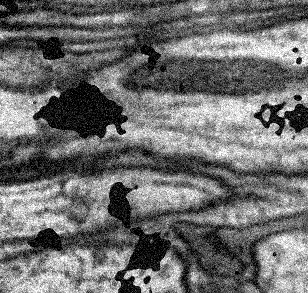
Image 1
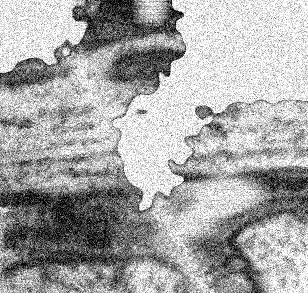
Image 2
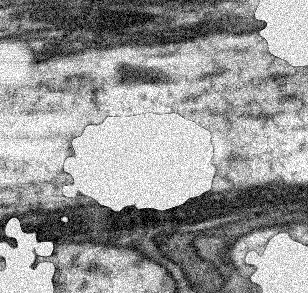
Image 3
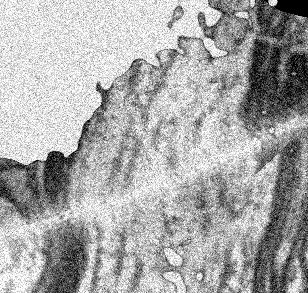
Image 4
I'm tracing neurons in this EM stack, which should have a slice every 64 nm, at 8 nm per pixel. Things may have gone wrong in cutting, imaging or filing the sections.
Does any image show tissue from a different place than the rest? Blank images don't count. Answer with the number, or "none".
none

